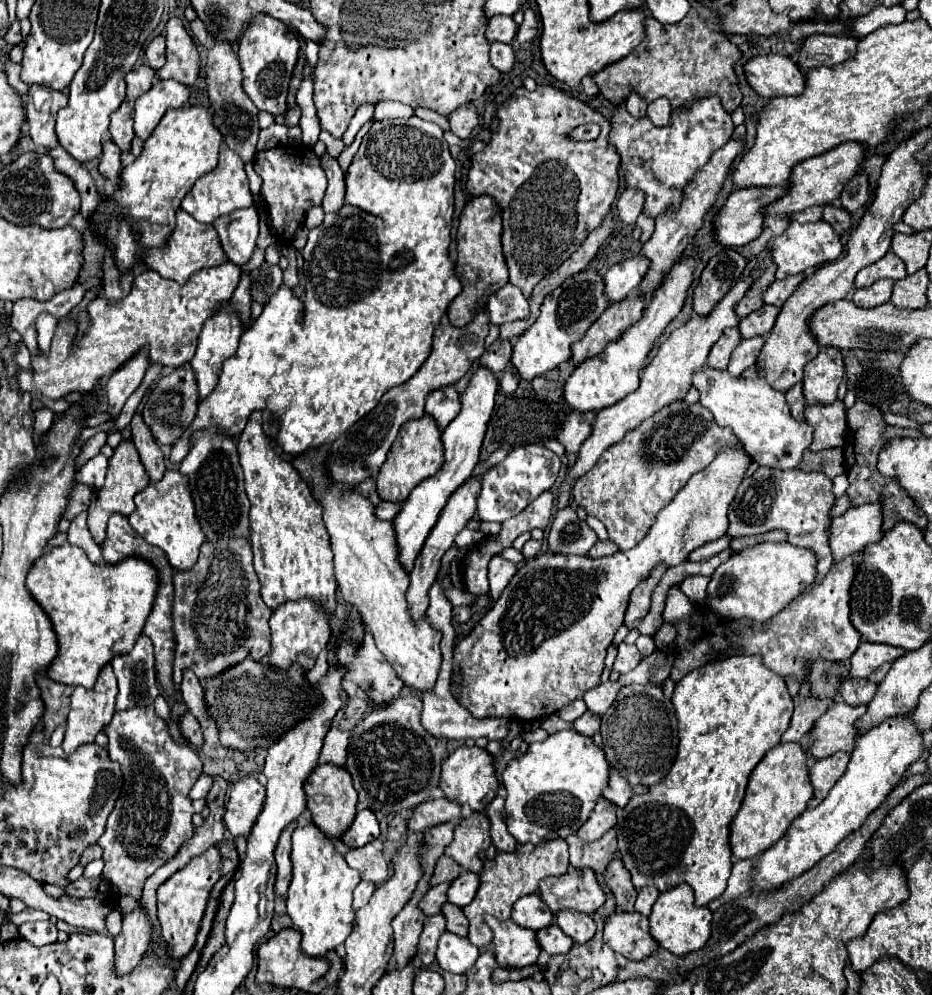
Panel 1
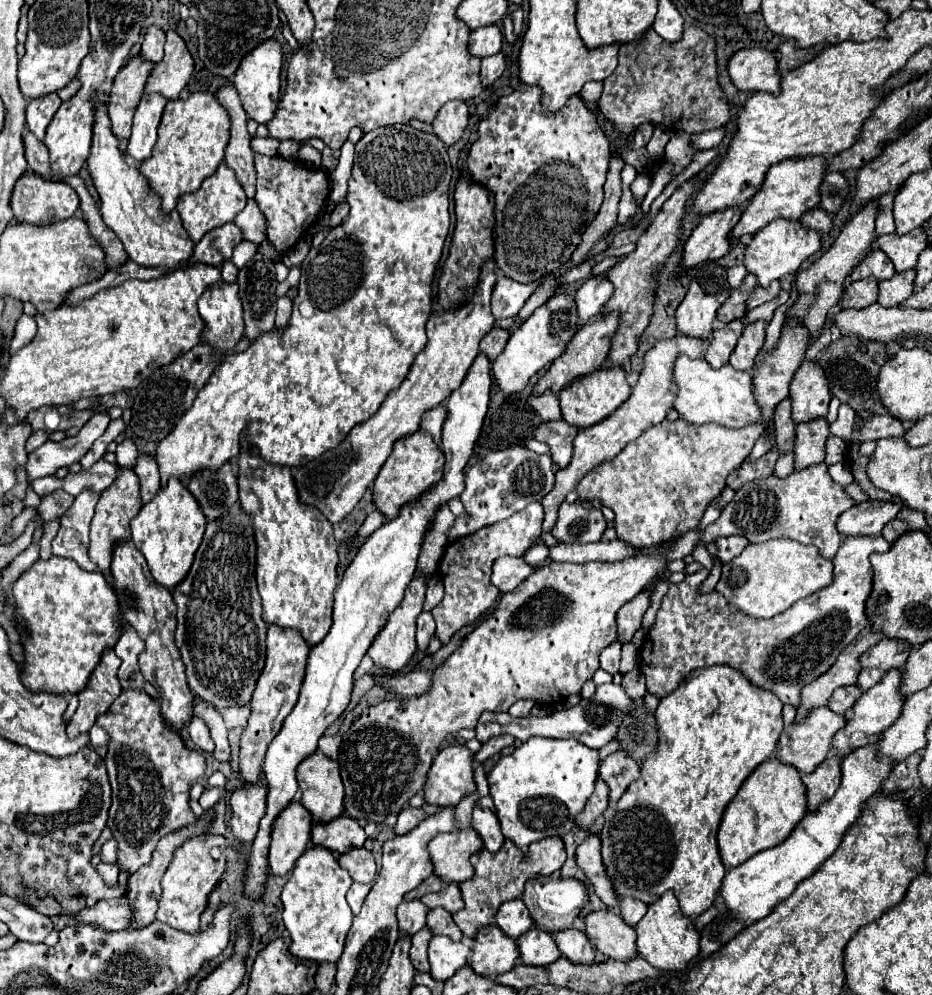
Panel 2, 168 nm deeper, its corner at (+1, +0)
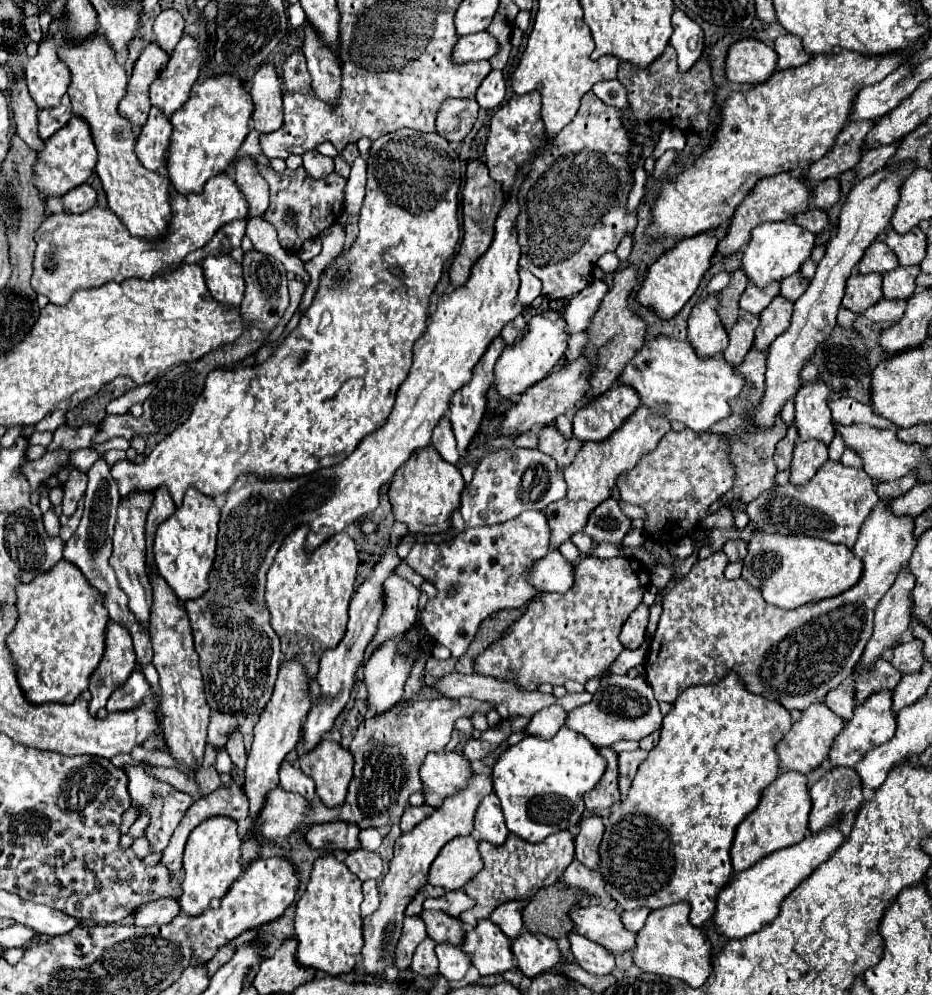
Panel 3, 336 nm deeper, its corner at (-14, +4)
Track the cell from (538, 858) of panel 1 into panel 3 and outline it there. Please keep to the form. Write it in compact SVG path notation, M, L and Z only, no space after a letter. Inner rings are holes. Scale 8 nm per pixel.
M561 830L557 834L547 836L539 844L531 844L531 842L519 840L519 836L515 836L515 834L509 834L507 842L503 846L479 842L479 854L481 854L485 866L477 876L473 876L463 886L463 890L477 902L471 910L467 910L459 916L469 926L475 926L477 920L481 920L481 918L489 918L497 906L501 906L509 900L531 898L539 888L547 886L549 876L561 874L573 862L575 838L571 836L569 830Z

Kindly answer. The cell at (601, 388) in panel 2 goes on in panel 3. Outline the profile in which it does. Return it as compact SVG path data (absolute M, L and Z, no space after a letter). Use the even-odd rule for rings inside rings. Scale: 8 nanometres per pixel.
M615 384L609 392L591 398L573 414L573 436L581 442L601 442L611 436L639 406L639 394L627 384Z

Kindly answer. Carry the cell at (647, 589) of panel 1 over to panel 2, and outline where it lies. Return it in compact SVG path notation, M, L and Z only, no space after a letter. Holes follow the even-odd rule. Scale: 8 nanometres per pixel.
M650 590L640 592L634 600L624 604L618 614L616 614L616 624L618 624L618 642L626 644L632 640L634 632L642 626L642 616L650 606Z

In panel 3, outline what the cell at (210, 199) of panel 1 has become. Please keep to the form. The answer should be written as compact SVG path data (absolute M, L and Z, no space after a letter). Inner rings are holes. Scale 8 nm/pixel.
M229 172L213 176L201 194L179 194L171 190L173 220L169 236L159 242L135 238L123 222L107 208L91 208L85 214L53 214L43 220L35 232L35 292L47 296L53 304L67 304L77 290L103 286L105 282L121 282L127 278L149 280L163 268L179 264L189 252L203 248L215 232L233 220L247 216L247 200Z

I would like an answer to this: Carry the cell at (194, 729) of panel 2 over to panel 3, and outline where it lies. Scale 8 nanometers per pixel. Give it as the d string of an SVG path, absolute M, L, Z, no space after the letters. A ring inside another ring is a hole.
M213 714L211 716L211 722L209 722L209 736L207 736L207 742L213 744L215 748L225 748L227 744L227 738L229 738L229 732L237 728L237 720L231 716L231 714Z

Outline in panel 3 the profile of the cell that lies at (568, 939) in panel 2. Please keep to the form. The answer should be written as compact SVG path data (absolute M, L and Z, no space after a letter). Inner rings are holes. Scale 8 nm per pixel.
M577 932L569 934L569 942L571 942L571 952L575 956L575 962L597 976L603 974L611 974L615 968L615 958L611 952L607 952L607 948L587 940L585 936L579 936Z

